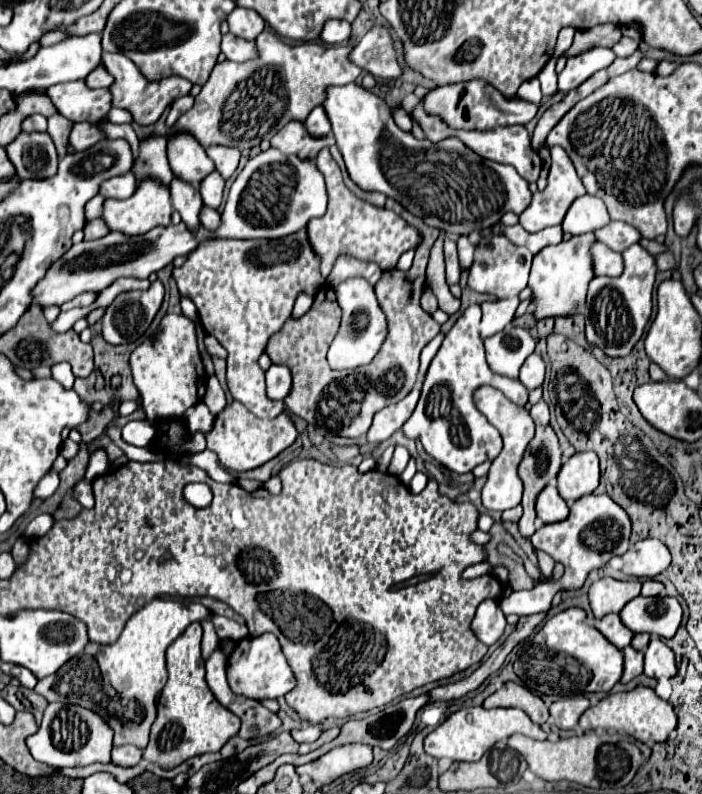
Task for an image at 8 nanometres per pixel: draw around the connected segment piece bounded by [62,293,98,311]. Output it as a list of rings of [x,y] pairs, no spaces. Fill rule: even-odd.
[[[82,293],[82,295],[78,295],[78,297],[74,297],[72,301],[68,301],[68,303],[64,303],[62,305],[62,311],[68,311],[68,309],[74,309],[74,307],[88,307],[88,305],[92,305],[94,301],[96,301],[96,293]]]

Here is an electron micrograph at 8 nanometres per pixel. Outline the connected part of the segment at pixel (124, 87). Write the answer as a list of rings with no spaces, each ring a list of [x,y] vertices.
[[[104,53],[102,55],[102,63],[110,71],[110,75],[114,75],[114,85],[110,87],[112,105],[128,109],[132,113],[134,121],[138,121],[140,125],[156,123],[158,117],[164,113],[164,109],[174,99],[188,95],[190,89],[192,89],[192,83],[188,79],[182,79],[180,75],[168,75],[168,77],[158,79],[158,81],[150,81],[148,77],[142,75],[142,71],[126,55],[120,55],[120,53]]]

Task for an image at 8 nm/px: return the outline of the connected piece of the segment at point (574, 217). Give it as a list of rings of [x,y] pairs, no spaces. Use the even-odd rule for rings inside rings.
[[[584,195],[582,199],[576,199],[570,211],[566,213],[566,219],[562,221],[564,233],[570,235],[582,235],[582,233],[594,233],[596,229],[602,229],[610,223],[610,215],[606,211],[606,205],[602,199]]]

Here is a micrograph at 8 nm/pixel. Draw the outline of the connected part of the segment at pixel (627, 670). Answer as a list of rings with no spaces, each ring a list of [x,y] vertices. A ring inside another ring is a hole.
[[[626,647],[624,651],[624,675],[622,675],[622,683],[632,681],[634,677],[642,675],[642,665],[644,665],[644,653],[636,651],[634,647]]]

